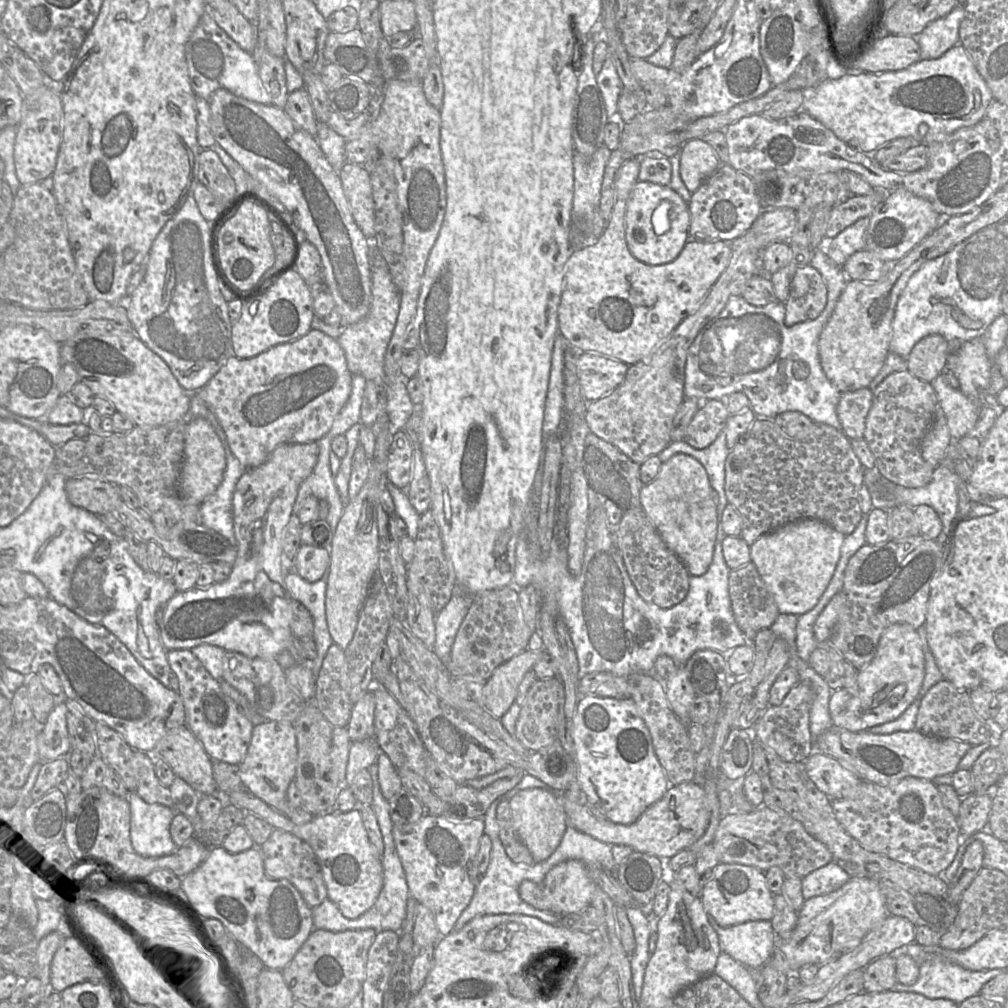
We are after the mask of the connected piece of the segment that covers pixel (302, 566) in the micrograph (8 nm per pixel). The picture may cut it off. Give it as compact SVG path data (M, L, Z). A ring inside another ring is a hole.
M301 545L294 559L296 573L309 583L319 581L330 567L330 553L324 548Z

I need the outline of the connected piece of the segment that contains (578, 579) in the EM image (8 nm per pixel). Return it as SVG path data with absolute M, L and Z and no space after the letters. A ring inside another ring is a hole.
M608 520L601 523L601 529L595 536L586 539L584 560L579 575L574 576L570 573L567 550L565 545L559 545L560 570L539 571L536 573L536 580L530 583L539 592L542 610L553 617L561 617L567 625L576 649L580 677L592 672L610 672L617 676L629 676L636 672L653 673L655 660L660 655L670 656L677 666L684 666L698 650L715 650L727 658L727 654L738 646L753 646L753 640L749 640L738 627L731 608L728 586L730 569L725 562L722 549L725 537L720 520L717 524L712 562L707 572L701 576L690 575L687 595L671 608L661 608L648 603L639 595L615 542L615 529L609 525Z

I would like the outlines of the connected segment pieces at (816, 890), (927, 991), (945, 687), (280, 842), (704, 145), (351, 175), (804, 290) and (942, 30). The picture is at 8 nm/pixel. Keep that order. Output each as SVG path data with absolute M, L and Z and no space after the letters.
M832 861L802 878L803 898L808 900L834 892L850 878L846 871Z
M933 958L919 965L919 977L912 985L897 982L895 992L914 992L930 999L949 999L956 1004L980 993L991 979L1007 969L972 971L942 958Z
M946 679L934 684L924 695L917 713L915 729L928 736L956 739L972 746L988 742L991 737L991 727L988 721L975 712L969 691L960 691Z
M274 829L261 846L255 847L259 847L262 853L266 876L272 880L288 880L309 907L317 907L328 897L322 868L312 847L306 841L289 832Z
M701 138L690 139L681 147L680 174L690 193L696 192L721 164L713 147Z
M345 162L338 172L353 219L366 239L374 237L374 202L370 174L361 166Z
M810 264L799 268L792 276L790 294L785 302L786 326L816 319L826 304L827 287L819 271Z
M957 4L950 13L929 23L915 37L920 47L921 60L937 59L959 43L959 27L964 16L964 5Z

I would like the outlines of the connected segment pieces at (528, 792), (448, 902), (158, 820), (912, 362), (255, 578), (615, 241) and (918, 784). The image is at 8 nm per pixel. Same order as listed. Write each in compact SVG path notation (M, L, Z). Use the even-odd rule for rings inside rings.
M527 788L519 790L509 802L514 832L527 846L535 862L546 860L560 844L568 826L561 795L542 788Z
M425 813L415 824L393 825L393 837L410 893L429 908L442 936L450 934L469 905L481 878L477 870L477 852L484 834L484 819L452 822L442 816Z
M135 791L127 796L131 811L131 843L143 857L163 857L178 846L172 839L170 827L176 811L162 804L149 804Z
M940 334L920 339L907 357L908 371L915 377L931 382L947 365L948 343Z
M316 442L281 444L264 463L246 469L232 498L237 557L230 576L208 587L178 591L160 610L158 625L166 650L211 644L249 658L276 659L293 635L290 597L284 583L283 531L298 489L312 473L319 454Z
M640 158L628 159L616 183L616 202L604 233L591 245L573 249L565 264L561 301L558 307L558 333L578 351L594 352L631 366L648 358L679 324L704 300L727 268L731 244L724 241L701 242L690 239L679 256L662 265L648 265L636 259L626 242L626 210L630 193L639 181Z
M906 777L890 785L862 781L854 799L832 799L833 812L849 835L870 852L883 854L892 860L937 876L953 862L960 846L957 818L943 803L937 786L930 780Z

